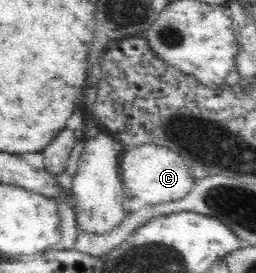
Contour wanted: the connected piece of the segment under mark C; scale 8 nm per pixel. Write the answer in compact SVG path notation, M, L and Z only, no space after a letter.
M149 144L129 147L127 151L123 151L119 162L118 169L123 187L127 187L133 197L139 197L143 203L149 205L180 200L191 191L195 183L195 177L183 158L166 147Z

